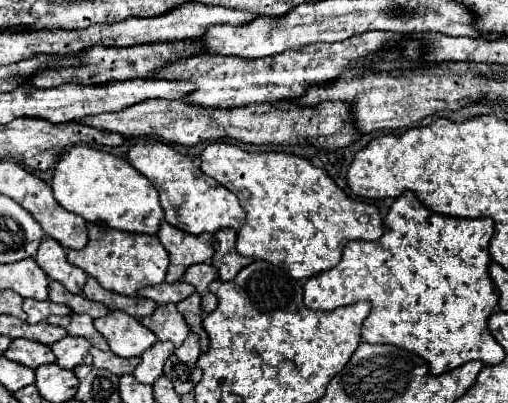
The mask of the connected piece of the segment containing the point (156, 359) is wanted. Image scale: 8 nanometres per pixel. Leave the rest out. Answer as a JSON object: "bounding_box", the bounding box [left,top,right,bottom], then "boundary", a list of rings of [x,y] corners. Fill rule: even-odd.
{"bounding_box":[133,340,175,384],"boundary":[[[157,340],[149,350],[143,352],[141,364],[135,368],[133,374],[137,376],[137,380],[143,382],[143,384],[153,384],[161,376],[163,364],[171,356],[173,350],[175,350],[175,346],[171,342]]]}

